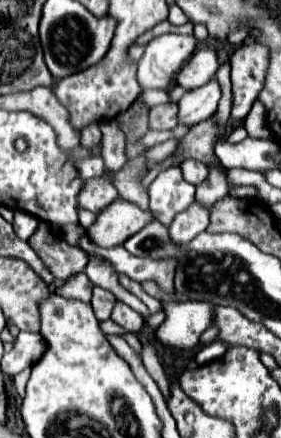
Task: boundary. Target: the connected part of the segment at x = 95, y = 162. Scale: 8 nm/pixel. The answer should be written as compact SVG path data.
M100 157L84 159L84 161L78 165L78 169L80 169L80 175L86 177L86 179L90 179L90 177L100 177L102 173L104 173L104 175L108 173L108 171L104 169L104 161L102 161Z

